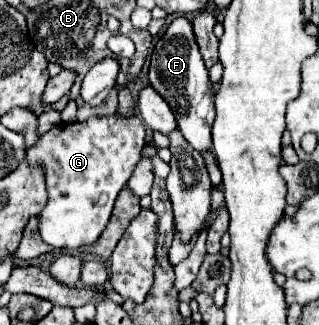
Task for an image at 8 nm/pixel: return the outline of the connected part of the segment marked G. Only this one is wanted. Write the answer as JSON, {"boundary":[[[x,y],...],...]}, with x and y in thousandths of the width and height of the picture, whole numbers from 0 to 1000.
{"boundary":[[[320,357],[288,363],[276,375],[232,375],[232,382],[194,382],[144,406],[119,425],[107,449],[88,455],[82,492],[94,511],[132,511],[138,548],[144,548],[144,585],[150,585],[150,628],[138,634],[132,658],[119,665],[119,714],[144,751],[157,751],[176,769],[238,769],[251,757],[295,751],[320,708],[339,689],[339,671],[351,658],[357,615],[370,591],[389,578],[401,548],[414,542],[426,505],[439,498],[439,462],[458,443],[458,394],[433,357],[414,363],[376,363],[357,357]]]}

